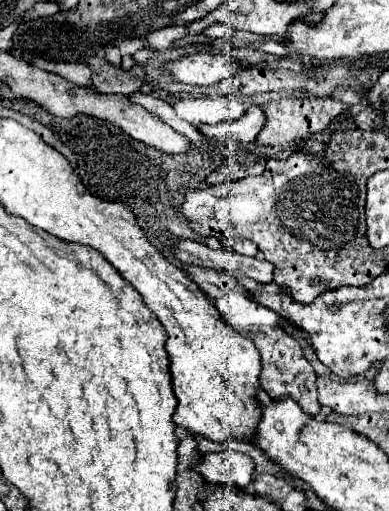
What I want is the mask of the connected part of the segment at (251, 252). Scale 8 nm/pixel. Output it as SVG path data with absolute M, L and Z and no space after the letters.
M228 240L228 242L222 242L226 248L238 252L238 254L244 254L244 256L258 256L258 246L254 242L248 242L248 240L240 240L240 242L234 242L234 240Z

